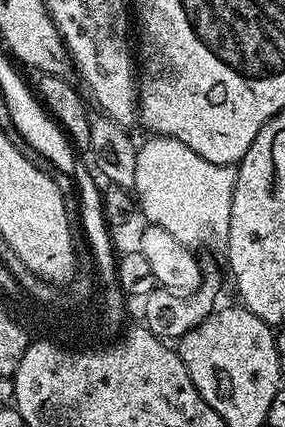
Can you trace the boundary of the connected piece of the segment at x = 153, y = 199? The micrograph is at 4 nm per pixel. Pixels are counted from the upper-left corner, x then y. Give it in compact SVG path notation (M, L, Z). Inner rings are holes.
M151 135L136 154L136 182L132 189L137 207L149 223L168 230L184 246L225 249L230 219L235 169L208 162L196 150L171 136Z

